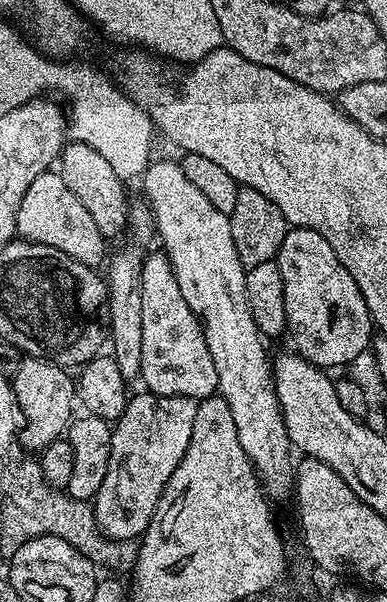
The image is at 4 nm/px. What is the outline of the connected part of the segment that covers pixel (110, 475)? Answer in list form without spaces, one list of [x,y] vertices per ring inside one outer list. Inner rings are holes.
[[[150,392],[132,393],[127,400],[125,412],[113,423],[109,468],[105,480],[93,499],[95,525],[106,538],[116,538],[118,542],[130,542],[146,534],[151,518],[159,503],[159,497],[169,484],[169,476],[181,464],[189,448],[189,436],[193,436],[193,422],[197,420],[198,401],[185,396],[161,396]]]

